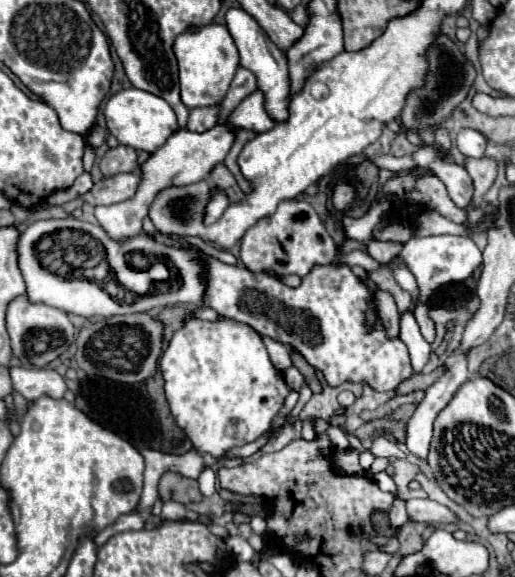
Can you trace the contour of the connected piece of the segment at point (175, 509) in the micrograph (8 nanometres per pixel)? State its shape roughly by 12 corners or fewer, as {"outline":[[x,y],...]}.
{"outline":[[165,502],[161,520],[183,520],[185,506]]}

